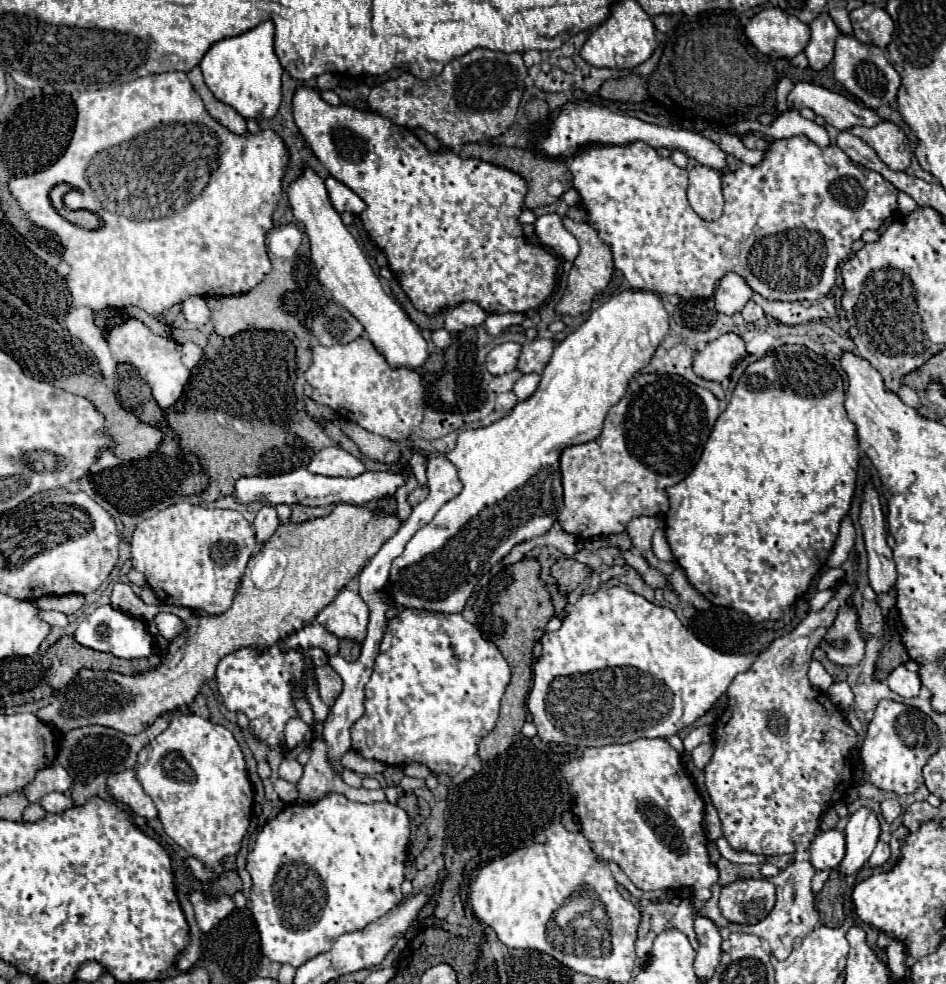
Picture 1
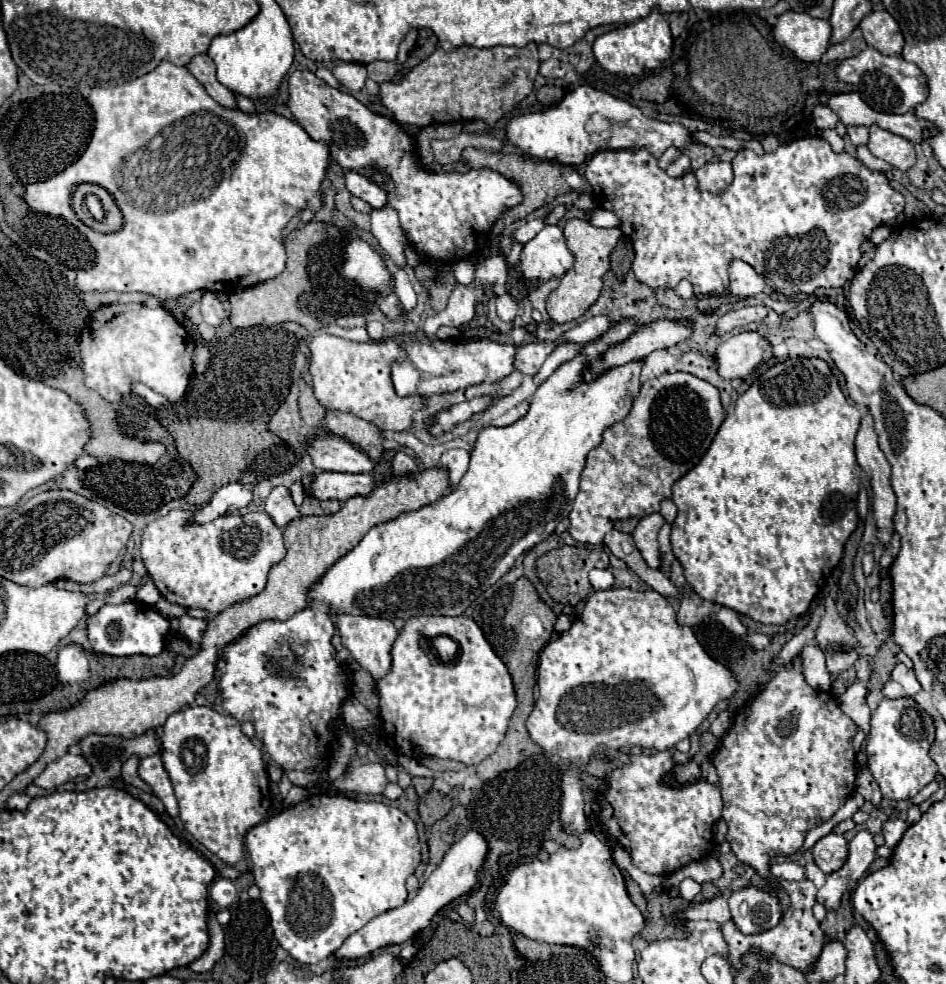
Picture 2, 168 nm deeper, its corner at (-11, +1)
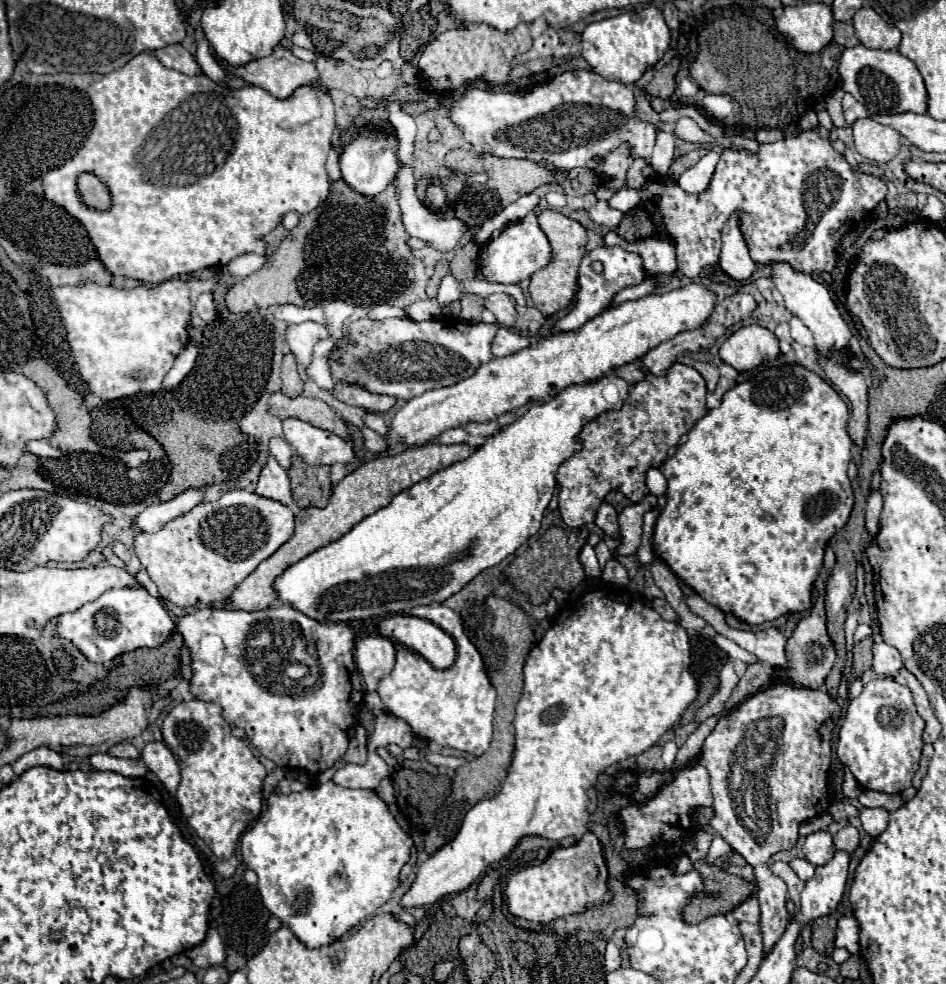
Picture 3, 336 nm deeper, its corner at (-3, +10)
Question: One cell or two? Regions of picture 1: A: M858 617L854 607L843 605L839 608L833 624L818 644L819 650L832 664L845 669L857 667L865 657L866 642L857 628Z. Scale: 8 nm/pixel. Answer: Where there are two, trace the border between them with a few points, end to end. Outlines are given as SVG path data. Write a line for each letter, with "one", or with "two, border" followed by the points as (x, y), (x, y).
A: one

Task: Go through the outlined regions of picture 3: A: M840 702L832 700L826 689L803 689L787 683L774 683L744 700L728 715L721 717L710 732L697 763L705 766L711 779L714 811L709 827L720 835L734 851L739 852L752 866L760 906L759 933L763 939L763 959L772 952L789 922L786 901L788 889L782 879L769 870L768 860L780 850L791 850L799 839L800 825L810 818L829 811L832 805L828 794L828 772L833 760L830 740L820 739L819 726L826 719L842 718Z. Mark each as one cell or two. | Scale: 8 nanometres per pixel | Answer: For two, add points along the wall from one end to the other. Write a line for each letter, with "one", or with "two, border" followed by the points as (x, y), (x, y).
A: one

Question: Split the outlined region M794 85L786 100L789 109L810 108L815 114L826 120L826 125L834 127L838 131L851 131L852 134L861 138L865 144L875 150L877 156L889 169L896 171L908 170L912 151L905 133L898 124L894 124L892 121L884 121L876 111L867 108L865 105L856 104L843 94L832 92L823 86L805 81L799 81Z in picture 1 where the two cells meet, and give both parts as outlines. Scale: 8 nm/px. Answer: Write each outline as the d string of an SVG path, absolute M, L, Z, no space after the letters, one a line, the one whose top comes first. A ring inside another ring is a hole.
M805 81L794 83L786 103L789 109L810 108L826 120L826 125L838 131L851 131L854 126L872 127L884 119L865 105L856 104L850 98L823 86Z
M883 121L877 126L854 126L852 134L871 146L880 160L891 170L905 171L910 166L912 151L908 139L898 124Z

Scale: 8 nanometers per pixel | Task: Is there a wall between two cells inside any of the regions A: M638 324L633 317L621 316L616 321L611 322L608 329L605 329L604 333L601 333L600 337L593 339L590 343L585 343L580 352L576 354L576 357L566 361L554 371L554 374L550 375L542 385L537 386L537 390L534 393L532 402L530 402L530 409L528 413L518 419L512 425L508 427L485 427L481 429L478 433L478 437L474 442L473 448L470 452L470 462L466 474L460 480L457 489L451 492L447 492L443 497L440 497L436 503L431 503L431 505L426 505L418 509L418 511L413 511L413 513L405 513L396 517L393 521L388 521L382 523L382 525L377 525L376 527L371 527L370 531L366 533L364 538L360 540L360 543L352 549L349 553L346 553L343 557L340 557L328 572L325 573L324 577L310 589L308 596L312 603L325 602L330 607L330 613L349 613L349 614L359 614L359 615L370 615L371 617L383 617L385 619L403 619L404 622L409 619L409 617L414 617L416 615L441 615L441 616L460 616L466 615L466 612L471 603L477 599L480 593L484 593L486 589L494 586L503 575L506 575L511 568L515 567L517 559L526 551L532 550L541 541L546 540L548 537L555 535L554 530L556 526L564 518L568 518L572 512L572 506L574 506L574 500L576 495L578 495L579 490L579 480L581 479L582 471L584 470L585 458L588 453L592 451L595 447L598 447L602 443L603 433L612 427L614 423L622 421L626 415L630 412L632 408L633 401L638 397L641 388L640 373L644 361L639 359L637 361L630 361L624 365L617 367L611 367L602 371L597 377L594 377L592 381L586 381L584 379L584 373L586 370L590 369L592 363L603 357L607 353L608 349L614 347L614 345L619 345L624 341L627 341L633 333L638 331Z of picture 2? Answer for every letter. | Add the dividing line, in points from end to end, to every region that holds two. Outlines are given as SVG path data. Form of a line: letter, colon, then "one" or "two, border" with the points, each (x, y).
A: one

